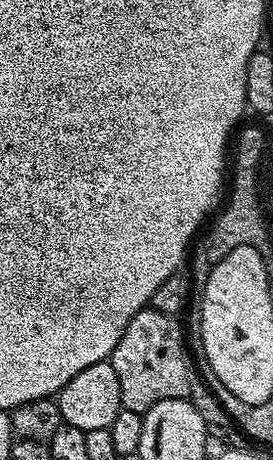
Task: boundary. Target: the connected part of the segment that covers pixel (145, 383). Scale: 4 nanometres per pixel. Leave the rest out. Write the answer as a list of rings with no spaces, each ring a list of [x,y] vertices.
[[[147,308],[136,312],[128,328],[124,328],[120,344],[116,344],[108,359],[120,379],[122,409],[143,415],[152,408],[152,404],[160,404],[160,400],[191,397],[194,378],[196,382],[196,362],[186,351],[186,338],[178,321],[175,315]]]

